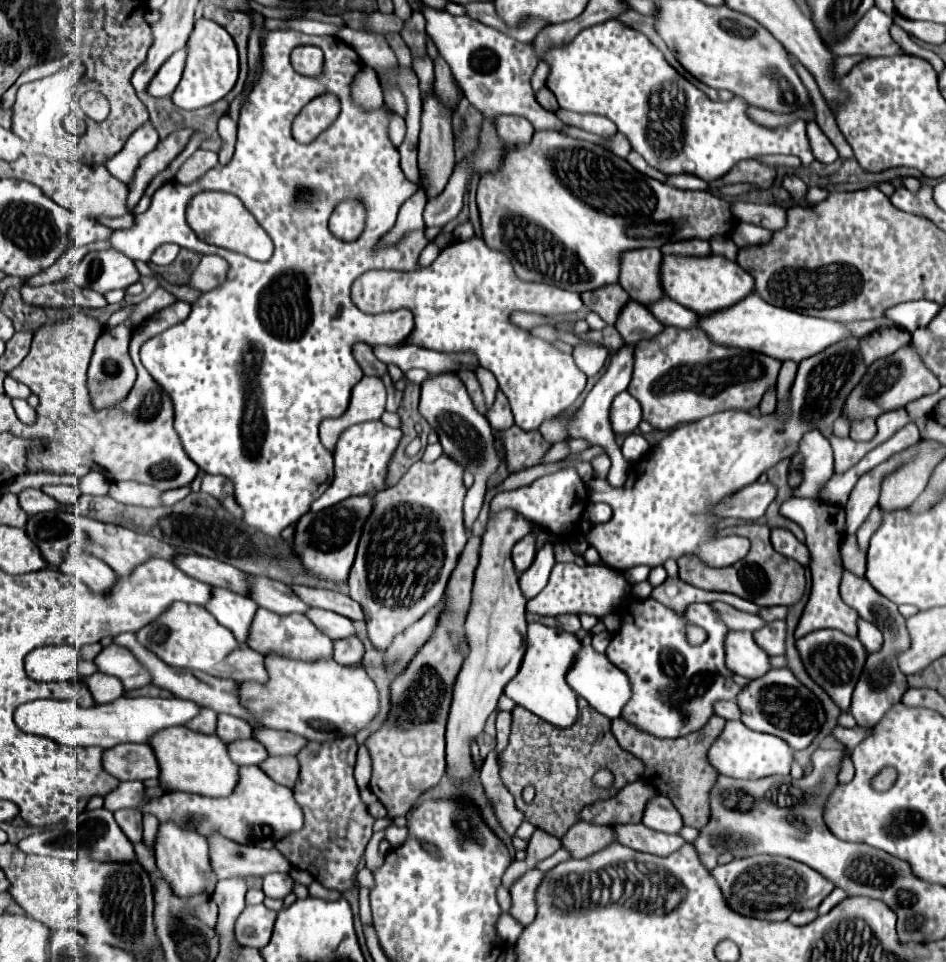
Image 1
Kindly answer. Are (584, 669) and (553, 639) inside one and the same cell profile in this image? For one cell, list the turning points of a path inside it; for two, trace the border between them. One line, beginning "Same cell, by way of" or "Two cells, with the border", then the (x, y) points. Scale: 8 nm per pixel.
Two cells, with the border (578, 697), (577, 692), (567, 682), (567, 672), (577, 661), (578, 655), (582, 651), (582, 645)

